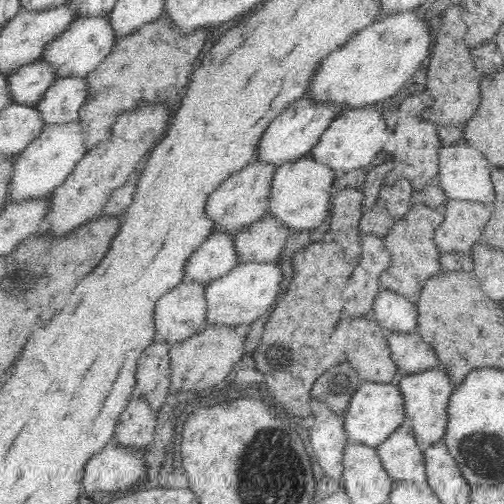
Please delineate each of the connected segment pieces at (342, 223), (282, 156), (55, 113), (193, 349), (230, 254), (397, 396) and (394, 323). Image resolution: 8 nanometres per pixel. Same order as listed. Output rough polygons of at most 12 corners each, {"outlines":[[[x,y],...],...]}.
{"outlines":[[[362,192],[331,196],[330,229],[344,258],[358,258]],[[296,100],[256,144],[256,160],[298,161],[339,113]],[[57,77],[34,105],[44,125],[77,121],[82,78]],[[203,325],[169,347],[169,383],[202,390],[226,378],[244,344]],[[212,233],[184,263],[205,287],[237,264],[233,237]],[[361,381],[343,418],[348,441],[377,447],[406,423],[394,382]],[[380,287],[372,312],[387,332],[416,330],[416,305]]]}

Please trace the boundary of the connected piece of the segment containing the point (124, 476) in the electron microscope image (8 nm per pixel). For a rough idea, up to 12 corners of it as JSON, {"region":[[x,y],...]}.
{"region":[[110,442],[85,465],[84,492],[116,492],[146,474],[145,450]]}

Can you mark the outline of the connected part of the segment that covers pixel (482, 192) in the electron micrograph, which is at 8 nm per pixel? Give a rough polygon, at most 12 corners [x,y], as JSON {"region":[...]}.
{"region":[[458,141],[438,152],[439,199],[490,206],[490,164]]}

